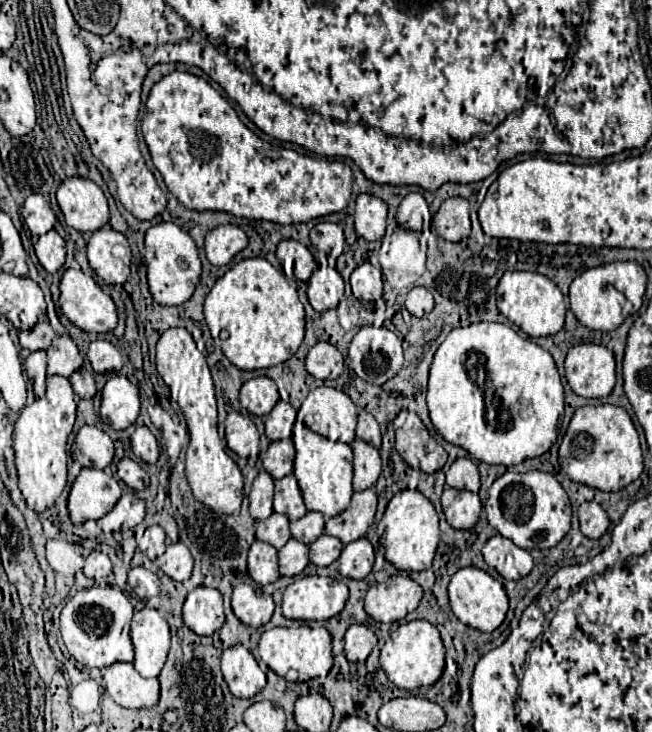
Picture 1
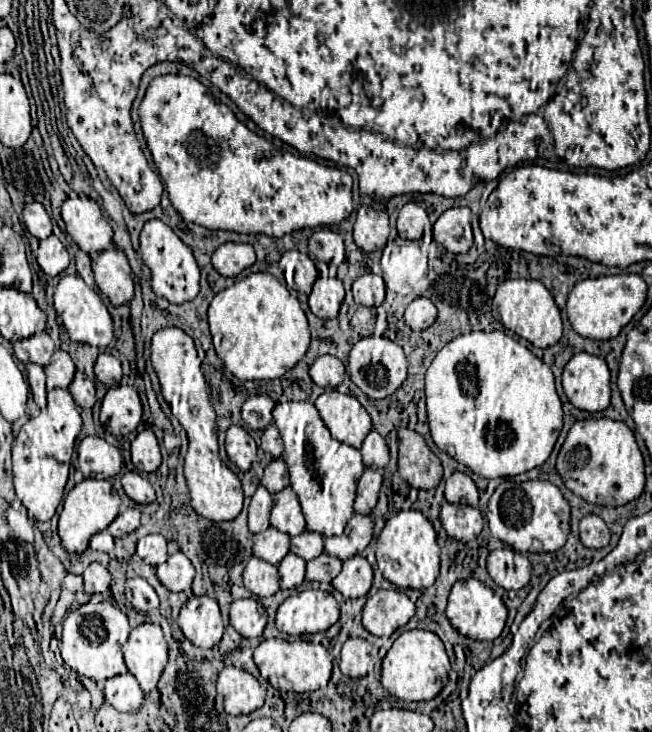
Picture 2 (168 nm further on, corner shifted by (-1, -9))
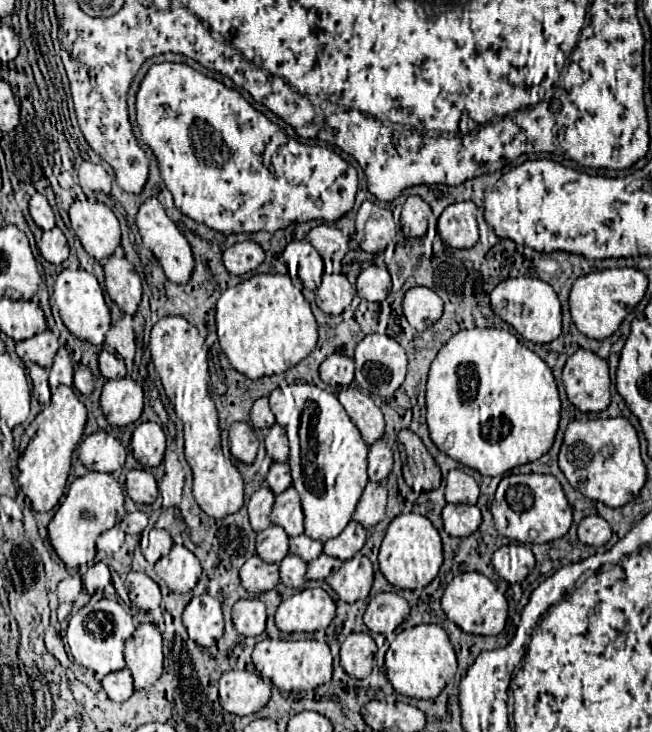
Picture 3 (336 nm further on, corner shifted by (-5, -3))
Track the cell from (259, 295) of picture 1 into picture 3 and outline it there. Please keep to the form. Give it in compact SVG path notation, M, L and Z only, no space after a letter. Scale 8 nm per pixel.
M260 273L228 287L216 303L216 328L220 347L230 365L250 379L284 373L298 365L318 341L310 303L288 275Z

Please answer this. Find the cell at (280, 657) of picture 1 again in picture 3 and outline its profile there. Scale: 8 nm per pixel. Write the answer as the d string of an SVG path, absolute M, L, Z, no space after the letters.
M264 639L256 643L252 661L262 677L268 677L278 689L284 691L306 691L314 689L332 677L332 655L330 647L316 639L284 641L284 639Z

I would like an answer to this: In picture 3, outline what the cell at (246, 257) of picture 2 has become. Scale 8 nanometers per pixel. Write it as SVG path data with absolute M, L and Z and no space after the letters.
M244 241L224 251L224 267L230 275L244 275L254 271L264 261L264 251L254 241Z

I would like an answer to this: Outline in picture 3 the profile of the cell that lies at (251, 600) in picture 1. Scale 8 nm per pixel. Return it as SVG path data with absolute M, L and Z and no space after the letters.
M240 599L232 609L234 627L246 637L256 637L266 629L266 607L260 599Z

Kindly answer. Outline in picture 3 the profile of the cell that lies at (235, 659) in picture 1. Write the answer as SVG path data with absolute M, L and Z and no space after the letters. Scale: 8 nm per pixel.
M228 671L220 679L220 703L234 715L252 715L270 701L270 685L252 671Z

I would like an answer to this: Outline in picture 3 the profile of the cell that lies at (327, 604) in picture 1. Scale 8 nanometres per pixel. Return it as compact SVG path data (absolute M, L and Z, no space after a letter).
M302 589L280 603L276 625L284 633L320 631L330 625L336 615L336 603L324 589Z

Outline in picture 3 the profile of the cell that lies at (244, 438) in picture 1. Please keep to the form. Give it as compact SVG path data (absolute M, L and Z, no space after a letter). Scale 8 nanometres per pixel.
M236 421L230 427L230 453L234 459L242 461L242 463L254 463L256 451L258 451L258 437L254 435L252 427L248 423Z

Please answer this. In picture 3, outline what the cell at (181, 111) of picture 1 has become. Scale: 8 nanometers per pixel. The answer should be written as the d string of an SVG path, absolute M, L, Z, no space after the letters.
M152 65L138 89L136 109L142 139L158 159L162 181L170 189L176 209L220 233L278 231L304 221L334 223L354 205L358 173L338 153L290 139L286 145L276 147L266 161L264 153L276 133L276 125L256 111L238 91L224 87L220 81L188 65Z

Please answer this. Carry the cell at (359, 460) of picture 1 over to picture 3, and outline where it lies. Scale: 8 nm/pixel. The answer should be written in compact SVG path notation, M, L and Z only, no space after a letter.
M368 481L352 519L362 523L366 529L370 529L378 521L384 519L384 509L386 509L386 489L384 489L384 485L376 483L376 481Z

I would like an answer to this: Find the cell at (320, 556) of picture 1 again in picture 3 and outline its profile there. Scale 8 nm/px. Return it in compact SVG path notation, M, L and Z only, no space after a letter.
M322 553L320 557L316 557L314 561L308 563L308 579L326 579L328 575L332 575L336 569L342 567L342 561L336 557L330 557L326 553Z

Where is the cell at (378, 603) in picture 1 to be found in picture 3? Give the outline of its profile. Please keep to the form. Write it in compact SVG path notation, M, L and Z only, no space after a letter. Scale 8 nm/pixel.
M378 593L370 599L364 613L364 623L374 633L392 633L402 621L406 621L410 605L398 593Z

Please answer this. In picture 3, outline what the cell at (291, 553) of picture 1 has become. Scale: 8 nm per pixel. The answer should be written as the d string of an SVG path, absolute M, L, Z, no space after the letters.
M288 553L280 563L280 581L288 587L304 587L306 585L306 561L298 555Z

